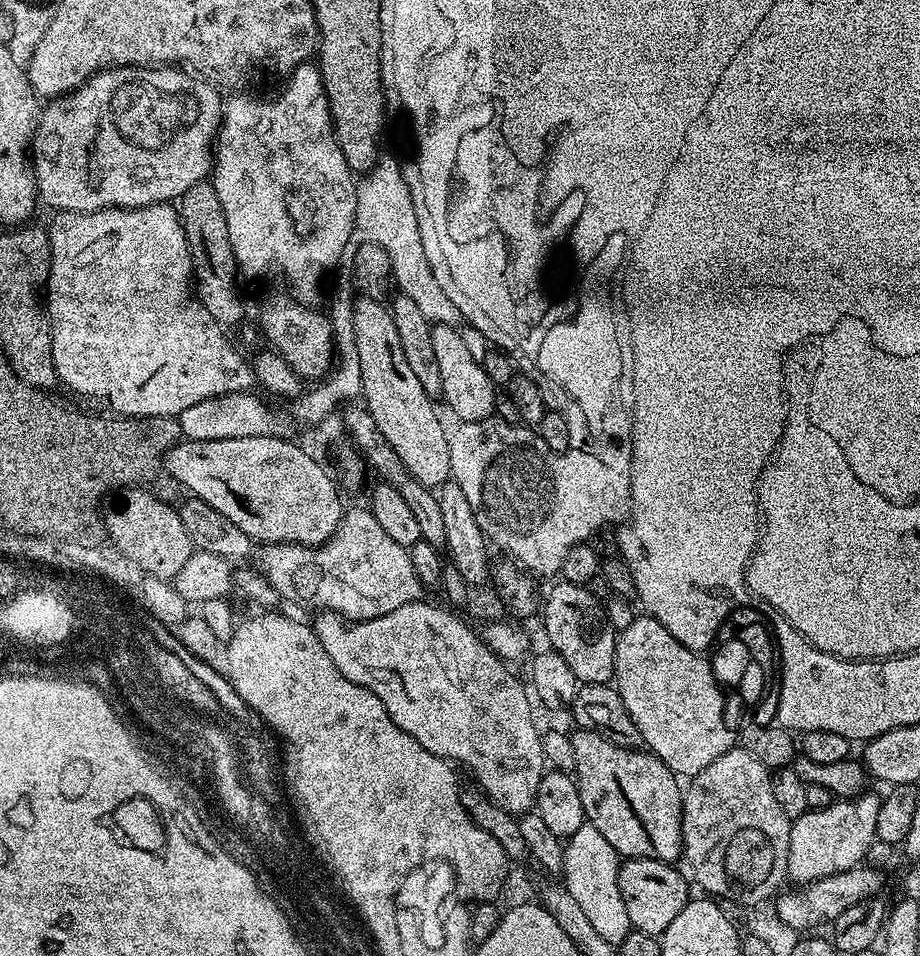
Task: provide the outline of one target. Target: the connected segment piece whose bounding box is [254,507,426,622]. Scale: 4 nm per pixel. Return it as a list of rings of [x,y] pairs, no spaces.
[[[367,507],[352,508],[343,513],[340,524],[334,530],[334,534],[328,539],[325,544],[310,545],[310,544],[264,544],[261,547],[261,552],[255,553],[258,569],[261,575],[264,576],[266,582],[270,584],[275,590],[277,597],[281,601],[289,600],[292,604],[305,604],[311,610],[327,610],[330,612],[337,612],[339,616],[343,616],[349,622],[358,620],[373,620],[382,614],[390,614],[394,610],[398,610],[402,606],[412,601],[419,601],[426,592],[425,585],[421,584],[418,574],[414,572],[414,566],[411,564],[411,554],[409,549],[403,548],[398,542],[394,542],[394,538],[390,538],[390,534],[386,534],[386,530],[382,530],[382,526],[378,526],[378,518],[374,518],[374,514]]]

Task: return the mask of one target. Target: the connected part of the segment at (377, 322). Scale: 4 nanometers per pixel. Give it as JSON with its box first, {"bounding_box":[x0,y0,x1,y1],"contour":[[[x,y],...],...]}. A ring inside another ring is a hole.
{"bounding_box":[353,294,451,490],"contour":[[[360,294],[353,302],[355,345],[361,366],[362,400],[378,422],[382,438],[398,454],[402,466],[418,483],[436,490],[451,477],[449,433],[436,413],[437,405],[429,399],[417,376],[406,362],[398,329],[391,311],[381,301]]]}

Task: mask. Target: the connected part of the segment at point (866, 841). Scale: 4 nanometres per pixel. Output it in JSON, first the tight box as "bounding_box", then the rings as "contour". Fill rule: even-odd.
{"bounding_box":[787,790,880,882],"contour":[[[868,790],[855,798],[837,799],[824,809],[804,812],[792,821],[787,879],[792,882],[821,880],[857,867],[863,861],[860,859],[871,853],[871,844],[877,840],[880,801],[879,795]]]}

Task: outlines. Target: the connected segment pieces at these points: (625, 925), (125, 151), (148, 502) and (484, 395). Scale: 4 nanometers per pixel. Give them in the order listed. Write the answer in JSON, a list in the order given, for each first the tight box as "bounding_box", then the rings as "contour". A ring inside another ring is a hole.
[{"bounding_box":[562,822,632,934],"contour":[[[587,822],[573,836],[567,837],[564,847],[564,870],[562,884],[573,895],[575,901],[582,906],[583,913],[590,918],[595,930],[605,934],[620,932],[624,934],[632,928],[630,914],[626,914],[626,905],[622,902],[622,894],[618,890],[618,857],[615,850]]]},{"bounding_box":[32,66,222,212],"contour":[[[113,66],[111,68],[103,69],[96,73],[95,76],[89,76],[80,87],[75,88],[67,95],[58,96],[49,99],[47,103],[43,105],[42,111],[36,121],[36,134],[32,137],[32,167],[36,170],[36,191],[39,199],[44,200],[50,207],[56,208],[55,210],[63,210],[65,212],[97,212],[100,208],[141,208],[142,206],[150,206],[151,204],[162,204],[165,202],[175,201],[186,190],[190,190],[190,186],[201,183],[211,173],[214,167],[214,141],[220,131],[220,125],[222,123],[222,96],[216,93],[216,88],[212,84],[207,84],[204,79],[199,75],[193,74],[191,71],[183,72],[183,67],[180,66]]]},{"bounding_box":[112,490,194,582],"contour":[[[128,490],[123,493],[124,497],[119,501],[120,512],[112,516],[112,530],[130,556],[144,564],[144,569],[168,582],[175,578],[182,566],[186,566],[192,557],[194,545],[186,526],[180,520],[179,511],[144,491],[148,490]]]},{"bounding_box":[430,324,497,422],"contour":[[[432,324],[430,343],[434,348],[434,359],[442,380],[442,400],[460,422],[478,422],[489,419],[496,410],[497,385],[486,374],[483,363],[475,360],[466,350],[459,331],[451,324]]]}]

